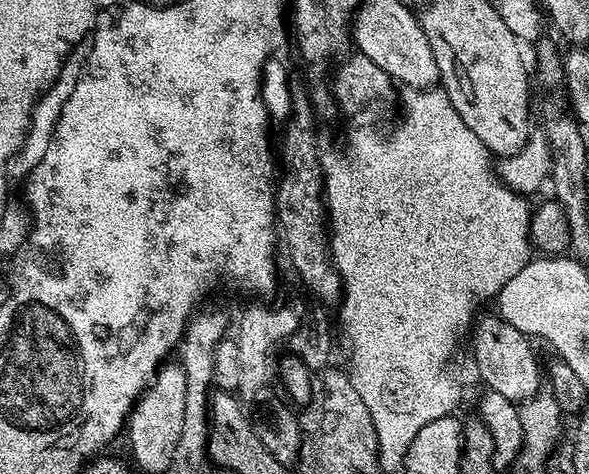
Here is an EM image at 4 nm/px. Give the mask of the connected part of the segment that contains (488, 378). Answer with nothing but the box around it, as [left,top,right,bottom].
[474,316,539,404]

